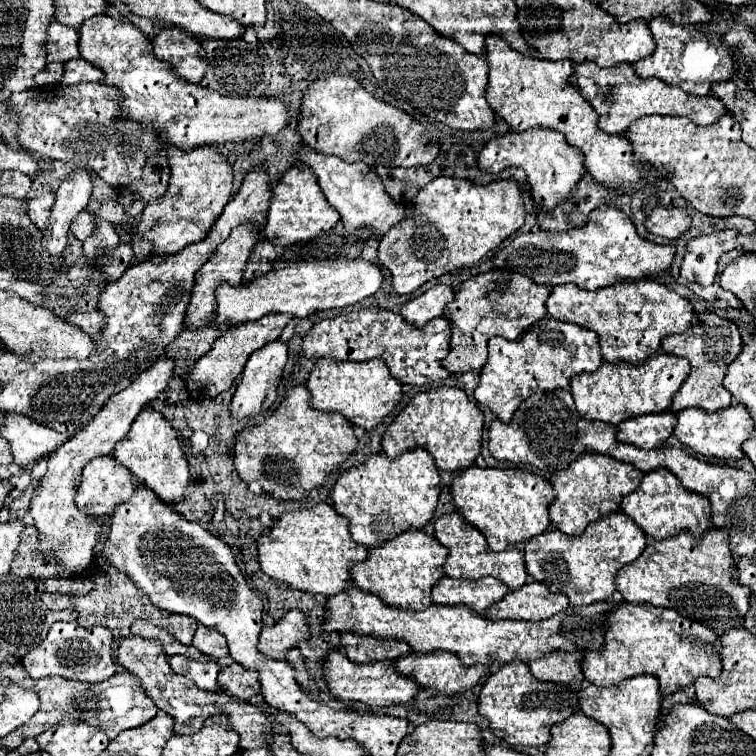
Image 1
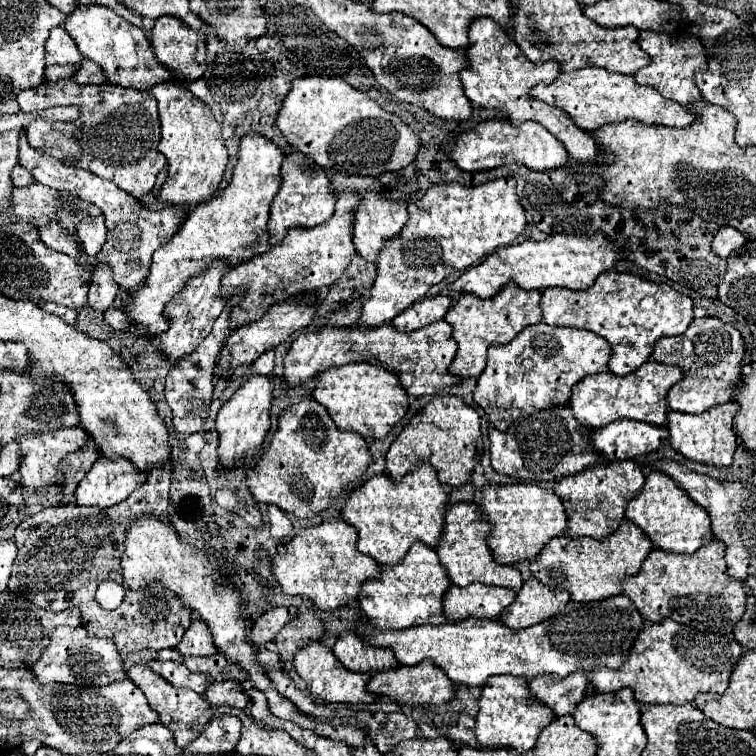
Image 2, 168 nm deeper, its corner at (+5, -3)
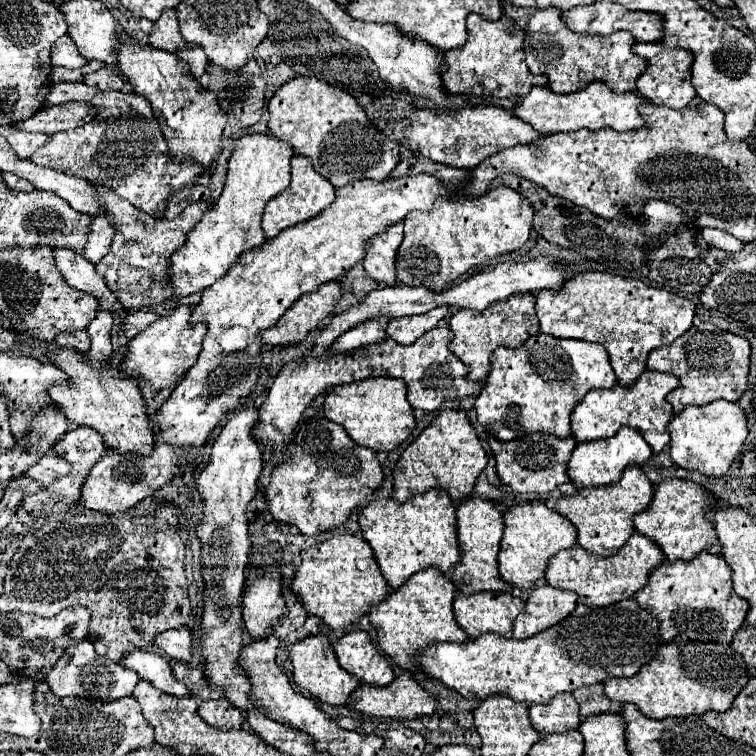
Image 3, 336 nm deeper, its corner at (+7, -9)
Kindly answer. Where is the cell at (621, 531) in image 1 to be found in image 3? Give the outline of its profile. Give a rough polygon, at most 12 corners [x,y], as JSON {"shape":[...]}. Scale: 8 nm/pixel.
{"shape":[[635,532],[617,554],[575,544],[549,560],[545,580],[579,604],[633,598],[665,554]]}

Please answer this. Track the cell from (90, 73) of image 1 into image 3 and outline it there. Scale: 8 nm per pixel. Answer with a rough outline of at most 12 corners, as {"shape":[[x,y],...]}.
{"shape":[[113,68],[85,76],[99,90],[123,90],[123,78]]}

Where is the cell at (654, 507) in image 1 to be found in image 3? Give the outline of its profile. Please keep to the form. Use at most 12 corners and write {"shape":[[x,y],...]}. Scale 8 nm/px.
{"shape":[[681,480],[655,486],[635,530],[667,560],[721,554],[705,510],[717,498]]}

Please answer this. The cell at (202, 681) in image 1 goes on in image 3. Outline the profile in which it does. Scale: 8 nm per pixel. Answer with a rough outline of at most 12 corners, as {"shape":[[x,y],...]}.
{"shape":[[135,650],[121,660],[125,668],[177,698],[189,696],[165,658]]}

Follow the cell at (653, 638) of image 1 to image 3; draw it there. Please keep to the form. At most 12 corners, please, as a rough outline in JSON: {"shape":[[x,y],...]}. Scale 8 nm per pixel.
{"shape":[[675,640],[605,694],[647,718],[725,712],[749,682],[727,644]]}

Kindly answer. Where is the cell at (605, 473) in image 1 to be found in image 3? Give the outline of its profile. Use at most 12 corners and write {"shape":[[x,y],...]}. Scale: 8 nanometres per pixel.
{"shape":[[639,466],[609,486],[561,496],[577,542],[613,556],[635,532],[653,486]]}

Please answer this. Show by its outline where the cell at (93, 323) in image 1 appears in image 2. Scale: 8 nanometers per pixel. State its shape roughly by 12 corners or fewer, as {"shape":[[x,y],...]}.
{"shape":[[119,308],[103,312],[105,322],[115,330],[131,326],[125,312]]}

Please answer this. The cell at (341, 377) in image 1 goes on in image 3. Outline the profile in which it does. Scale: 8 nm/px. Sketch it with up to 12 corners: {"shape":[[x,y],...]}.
{"shape":[[405,382],[337,386],[323,412],[357,444],[395,450],[417,426]]}

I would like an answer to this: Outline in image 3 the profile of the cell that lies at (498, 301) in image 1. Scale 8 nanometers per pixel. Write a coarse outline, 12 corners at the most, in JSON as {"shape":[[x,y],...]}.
{"shape":[[533,294],[459,310],[451,352],[485,382],[499,346],[539,332]]}

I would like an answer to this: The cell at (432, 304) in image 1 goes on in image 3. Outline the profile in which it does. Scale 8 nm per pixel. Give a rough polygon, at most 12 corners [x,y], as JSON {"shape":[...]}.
{"shape":[[447,306],[427,314],[393,318],[387,336],[399,344],[413,344],[435,328]]}

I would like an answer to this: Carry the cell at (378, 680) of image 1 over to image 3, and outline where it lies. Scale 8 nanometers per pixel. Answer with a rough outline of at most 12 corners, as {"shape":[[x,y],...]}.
{"shape":[[327,634],[289,646],[293,682],[341,706],[359,680],[339,668]]}

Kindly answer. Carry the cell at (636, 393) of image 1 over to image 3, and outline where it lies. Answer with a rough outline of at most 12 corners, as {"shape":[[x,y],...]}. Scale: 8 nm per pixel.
{"shape":[[645,370],[631,386],[591,390],[573,410],[577,442],[639,430],[669,446],[673,374]]}

